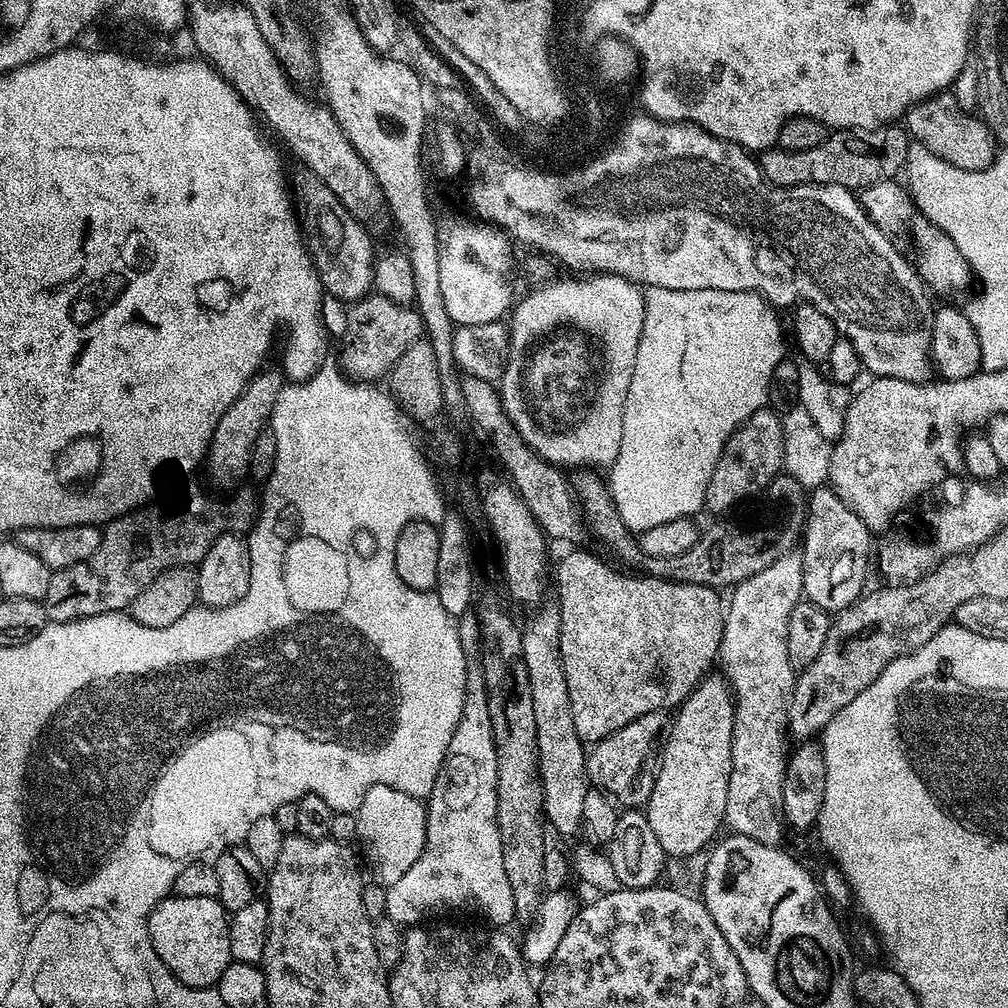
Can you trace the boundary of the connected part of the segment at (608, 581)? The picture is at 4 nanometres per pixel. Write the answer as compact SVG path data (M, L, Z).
M570 550L574 552L568 552L564 557L560 560L560 565L555 565L554 568L554 576L556 572L556 596L555 599L558 601L558 605L560 607L560 616L561 616L561 662L562 662L562 670L565 671L566 678L566 687L569 690L569 698L570 698L570 707L572 713L574 713L574 730L577 731L578 738L583 741L585 745L593 746L599 743L600 740L604 740L608 735L614 734L615 731L622 730L627 723L630 723L631 720L638 718L640 715L650 714L651 712L659 712L663 713L666 708L669 710L675 709L677 706L683 704L684 699L691 694L691 692L697 688L698 685L702 681L704 681L704 677L709 675L713 671L714 665L717 663L719 654L720 654L720 643L722 642L722 638L724 637L724 613L726 611L725 605L720 604L720 596L721 593L714 588L707 588L706 586L702 586L701 584L682 584L679 579L676 578L661 578L658 576L653 576L651 574L629 574L627 571L621 570L619 567L611 568L610 565L607 564L604 560L599 560L596 556L591 556L588 552L580 552L584 550Z

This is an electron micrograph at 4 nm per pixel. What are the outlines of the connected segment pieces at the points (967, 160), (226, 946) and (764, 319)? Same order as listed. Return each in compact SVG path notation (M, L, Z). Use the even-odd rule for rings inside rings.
M945 90L913 104L904 116L904 126L913 141L920 143L938 158L964 170L982 170L998 156L998 140L988 125L961 108L955 95Z
M175 894L161 900L159 906L148 919L148 941L154 946L158 958L186 986L191 988L211 988L219 985L226 966L232 963L230 954L230 930L228 929L229 913L215 896L210 898L186 898Z
M648 288L647 291L644 292L644 321L642 322L642 334L638 342L638 358L636 359L634 374L632 375L632 381L628 387L628 393L626 394L624 417L622 418L622 442L620 443L618 458L614 465L614 473L616 472L616 488L614 484L616 509L620 511L620 516L624 519L624 525L627 526L627 528L631 528L633 533L639 534L645 532L646 530L650 530L650 526L662 526L662 522L677 520L683 516L689 518L695 517L697 515L695 512L698 510L701 511L701 509L704 508L706 486L714 474L714 466L718 462L718 458L724 453L726 442L752 417L752 415L755 414L755 412L758 411L759 408L765 407L765 405L768 404L768 387L770 386L770 378L774 374L774 366L778 366L778 362L785 359L784 332L780 329L780 320L776 316L779 316L777 309L773 308L758 292L731 292L730 290L666 290L665 288Z

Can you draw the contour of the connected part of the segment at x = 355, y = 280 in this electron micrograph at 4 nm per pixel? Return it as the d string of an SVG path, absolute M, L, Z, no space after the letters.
M337 207L336 210L336 216L323 216L316 208L309 210L308 224L306 220L306 247L320 274L320 283L323 284L325 293L329 297L337 296L340 300L355 302L373 291L372 272L377 267L378 252L372 249L372 238L366 230L366 224L356 220L344 207Z

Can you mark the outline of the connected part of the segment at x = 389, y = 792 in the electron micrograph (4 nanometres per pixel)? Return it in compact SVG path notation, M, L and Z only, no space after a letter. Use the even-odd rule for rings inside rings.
M375 784L363 795L356 812L356 835L362 844L369 877L385 888L399 881L418 860L425 845L427 828L425 805L415 796L390 786Z

